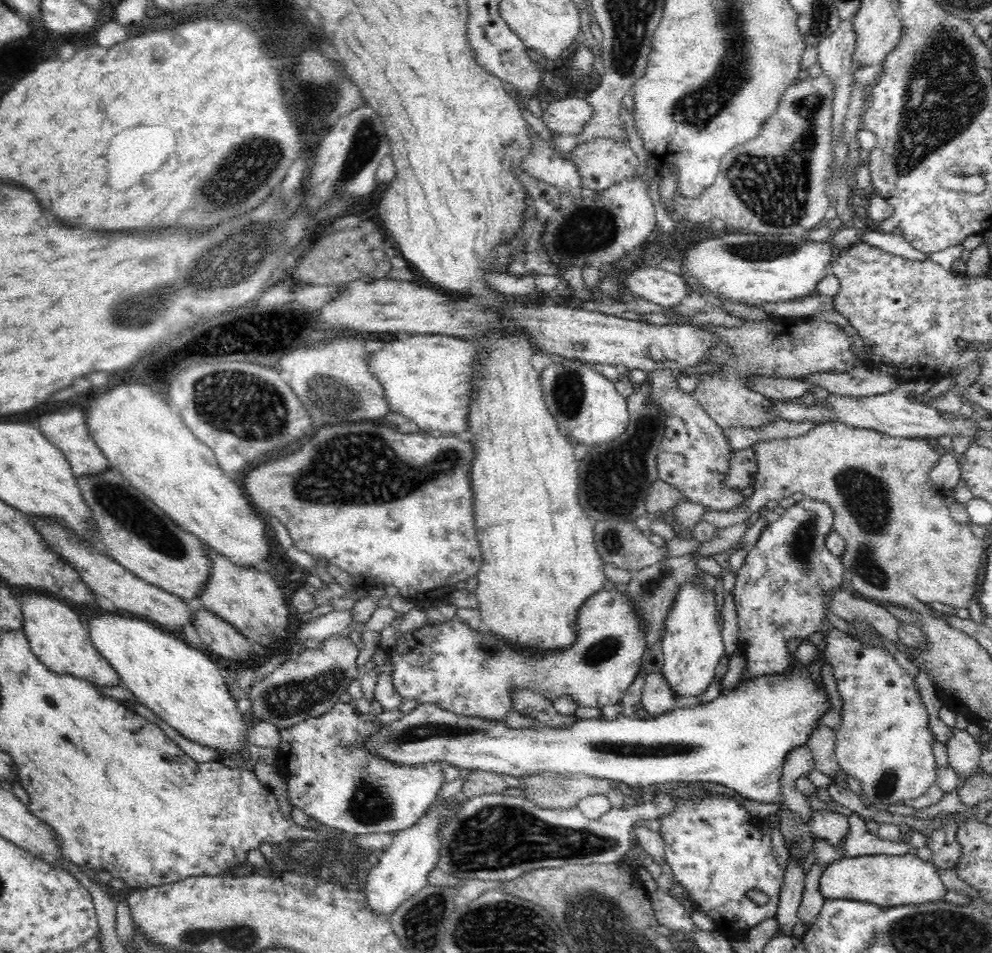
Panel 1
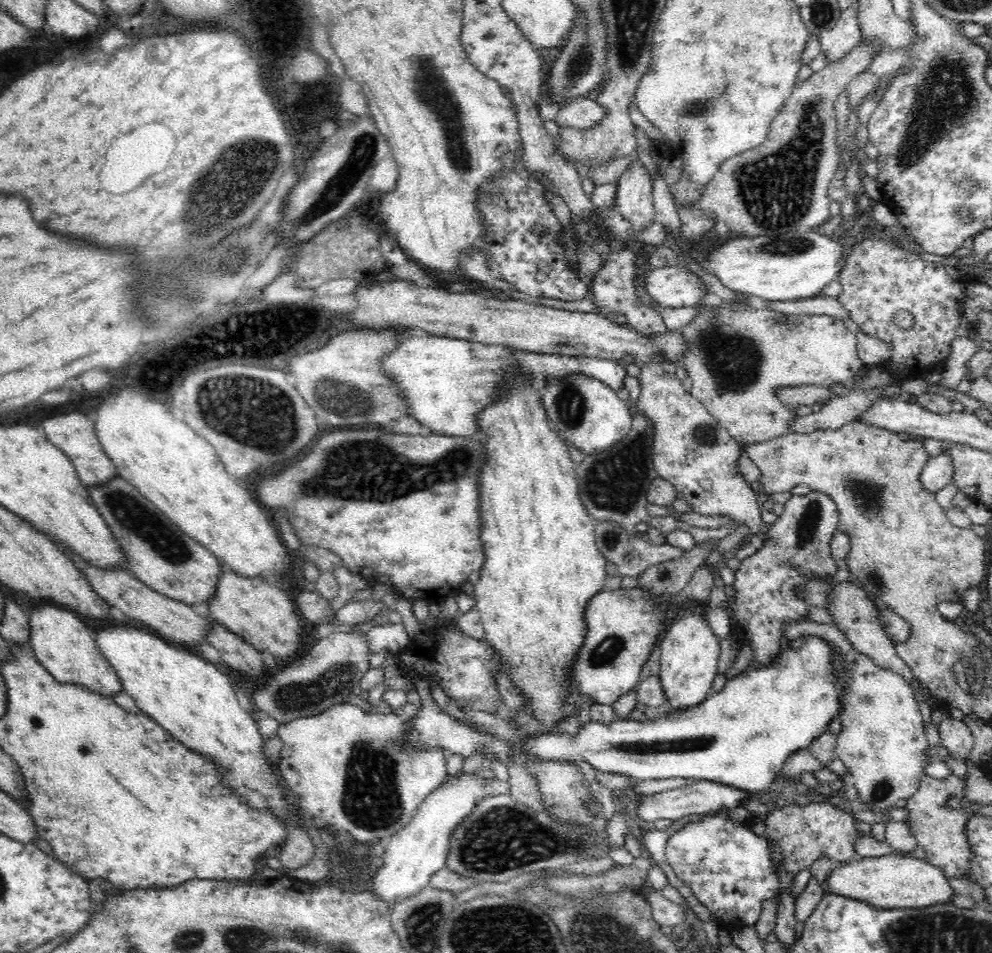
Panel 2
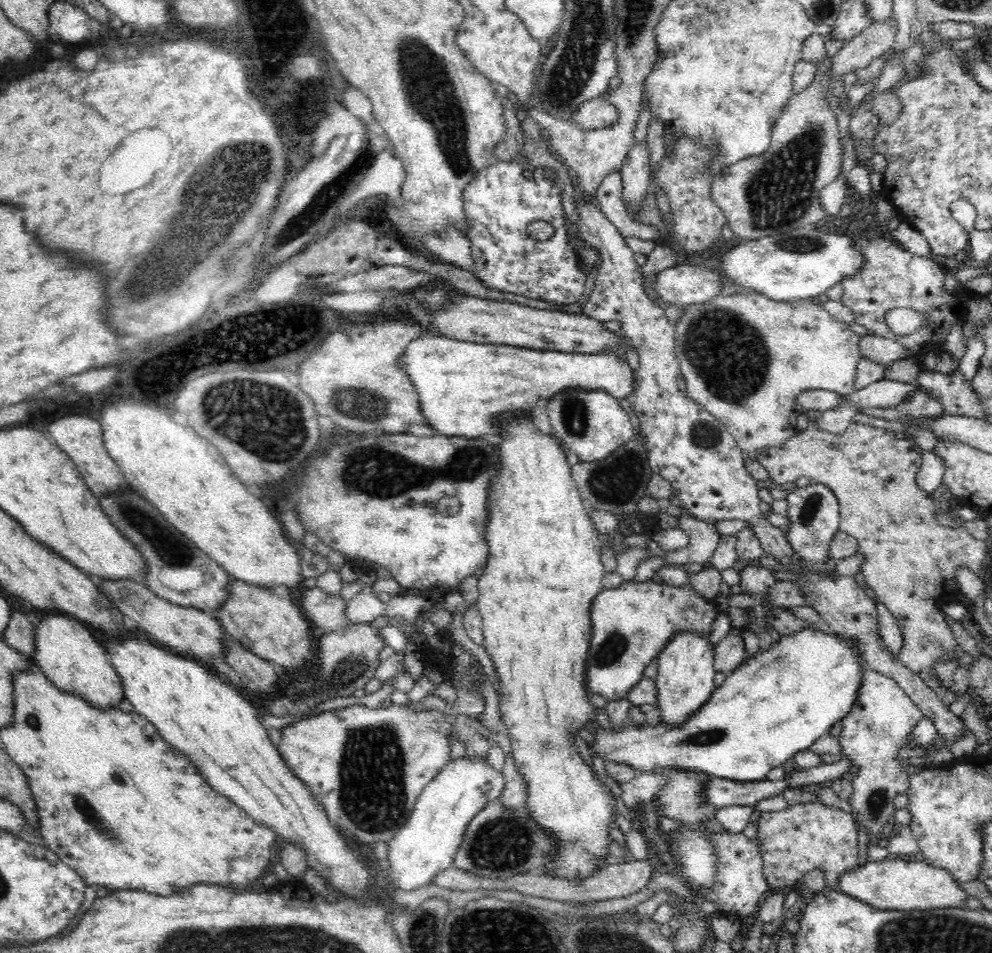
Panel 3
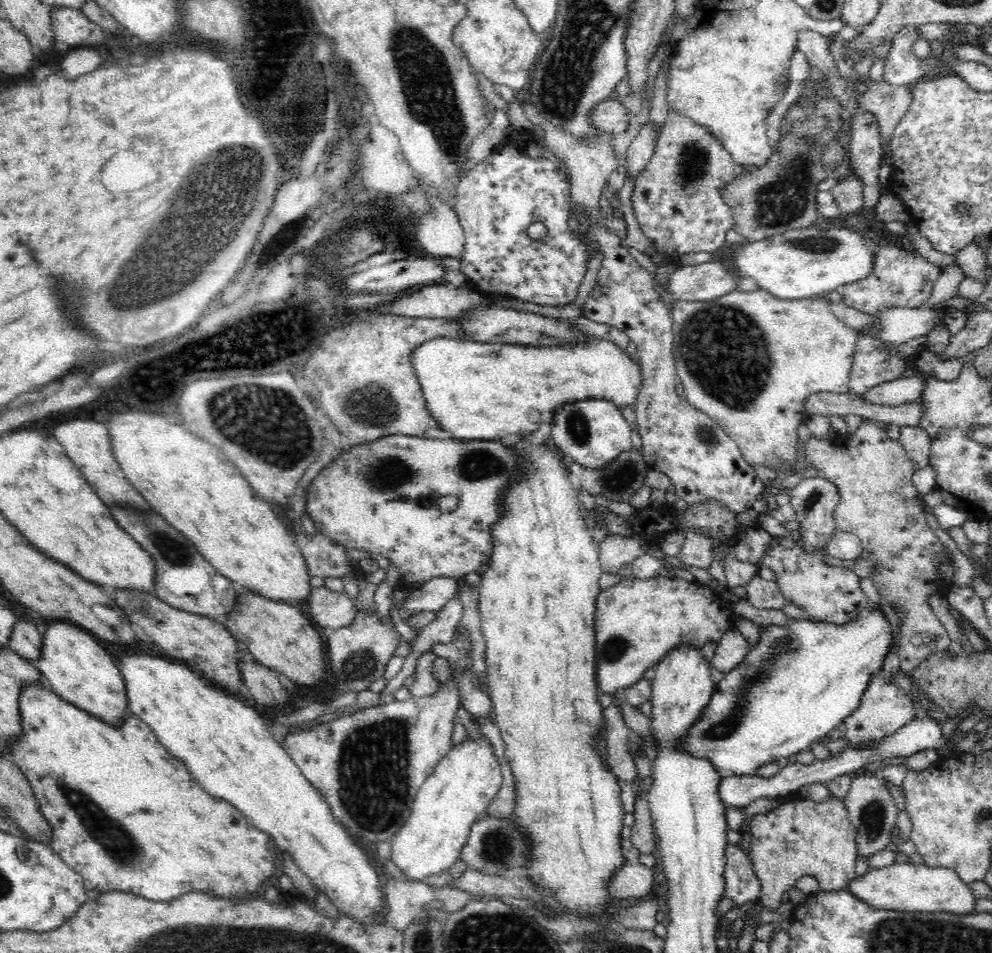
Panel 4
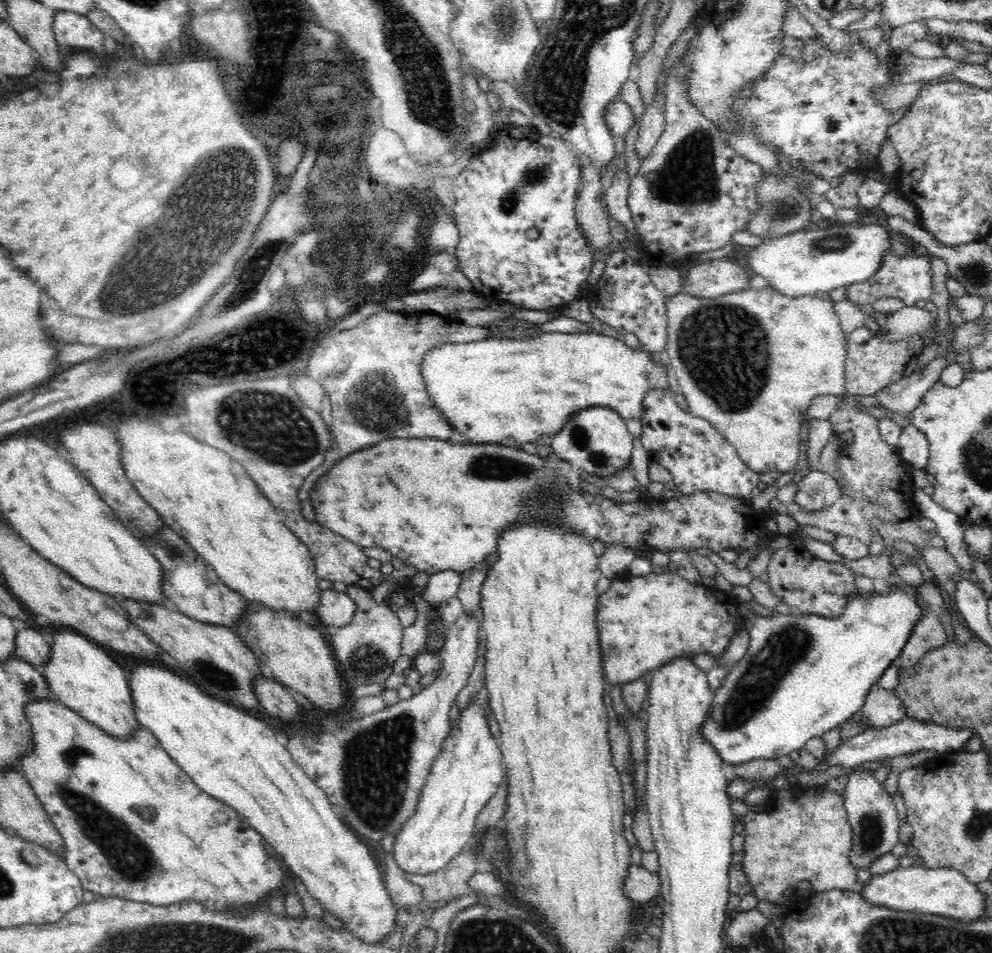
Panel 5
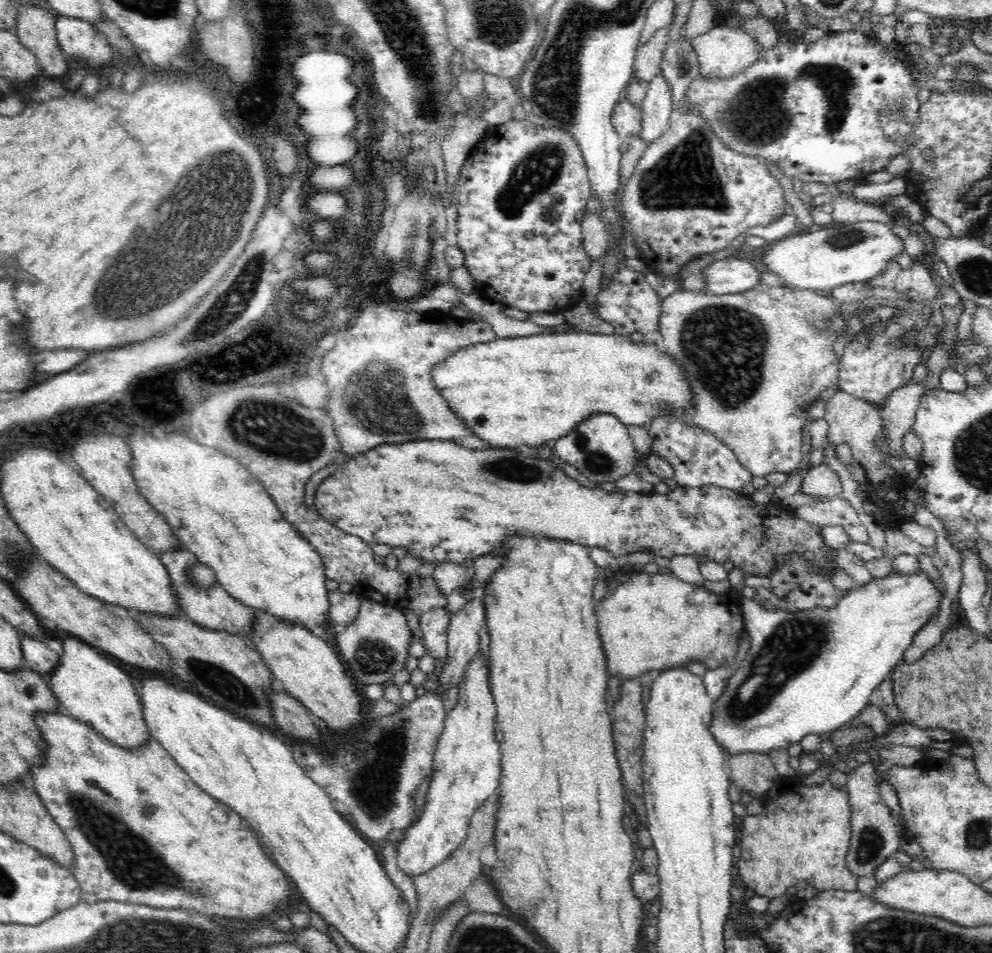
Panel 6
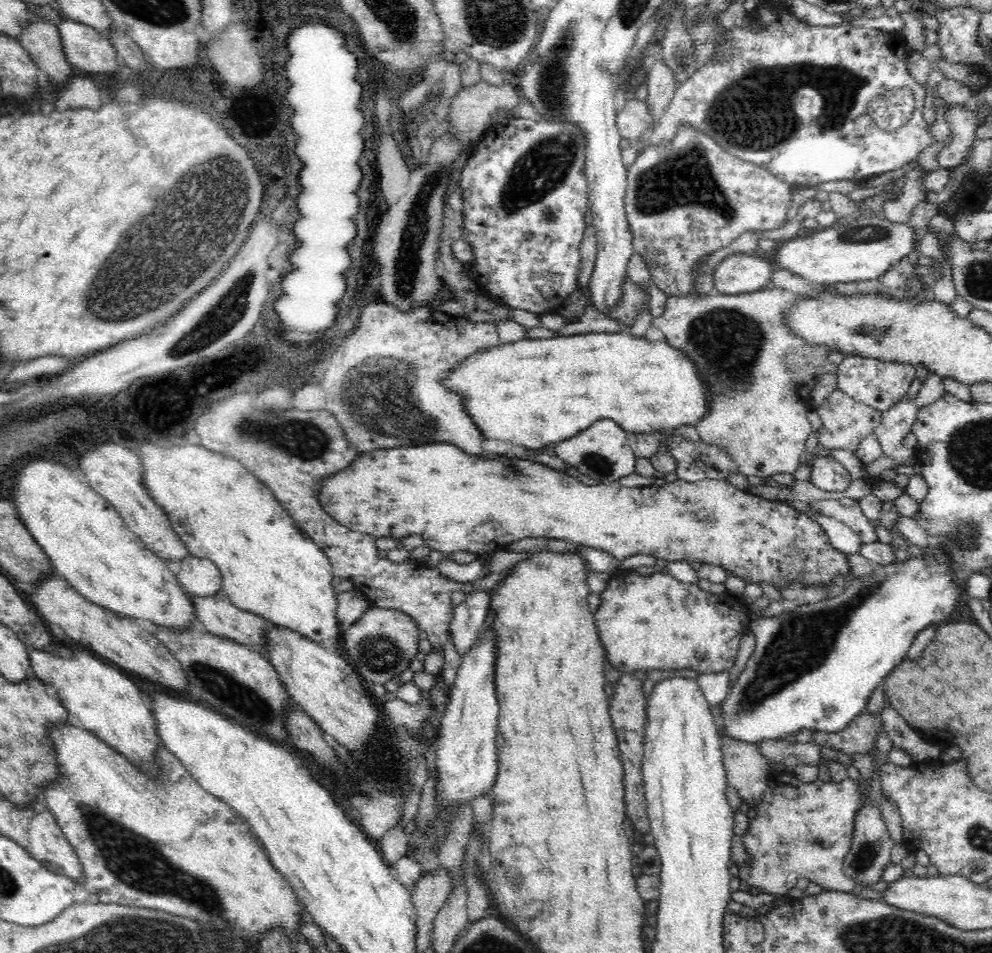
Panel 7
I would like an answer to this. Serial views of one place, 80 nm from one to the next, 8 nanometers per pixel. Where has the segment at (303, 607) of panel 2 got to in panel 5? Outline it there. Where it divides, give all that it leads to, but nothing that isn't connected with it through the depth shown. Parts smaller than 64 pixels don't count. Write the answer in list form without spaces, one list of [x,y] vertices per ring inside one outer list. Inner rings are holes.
[[[335,589],[320,591],[315,614],[325,626],[346,626],[352,622],[356,611],[356,601],[348,593]]]

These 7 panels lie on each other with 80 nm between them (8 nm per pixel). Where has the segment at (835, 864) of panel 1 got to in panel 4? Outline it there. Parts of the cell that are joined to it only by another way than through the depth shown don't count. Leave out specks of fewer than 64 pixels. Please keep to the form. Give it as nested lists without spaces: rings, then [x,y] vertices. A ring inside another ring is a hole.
[[[898,863],[884,868],[869,867],[864,876],[857,876],[848,884],[847,892],[874,909],[902,910],[902,912],[946,912],[958,916],[976,913],[976,896],[951,868],[932,868],[926,863]]]

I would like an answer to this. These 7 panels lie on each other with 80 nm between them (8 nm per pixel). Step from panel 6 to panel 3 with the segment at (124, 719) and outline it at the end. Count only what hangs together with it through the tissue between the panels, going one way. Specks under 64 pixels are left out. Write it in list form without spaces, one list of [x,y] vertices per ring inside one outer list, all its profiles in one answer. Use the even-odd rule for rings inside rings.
[[[11,609],[3,639],[25,657],[31,657],[42,672],[62,691],[76,693],[88,703],[102,709],[117,707],[125,698],[120,675],[112,666],[107,650],[92,636],[84,623],[70,615],[44,613],[34,622],[18,610]]]

